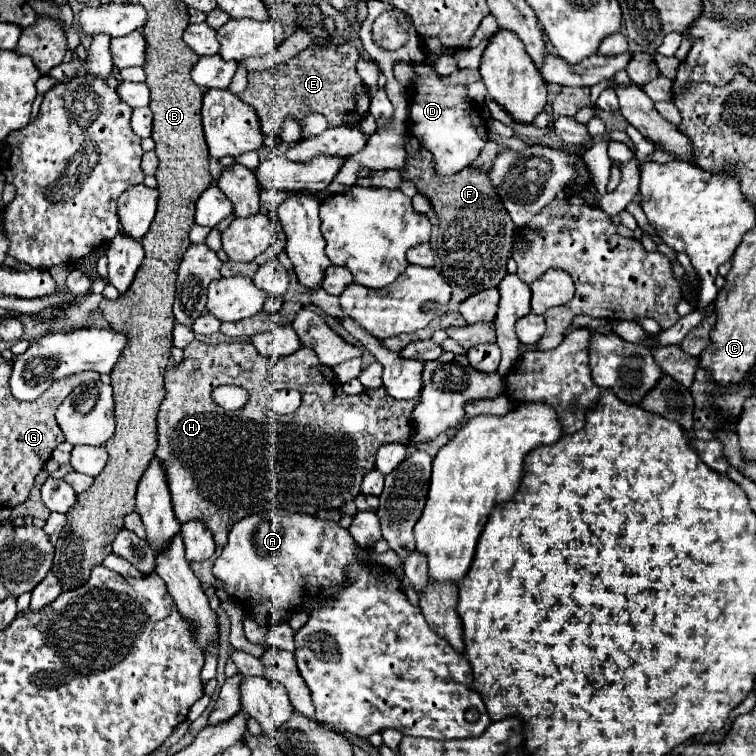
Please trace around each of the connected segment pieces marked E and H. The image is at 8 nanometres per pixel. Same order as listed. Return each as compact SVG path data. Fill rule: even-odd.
M300 6L296 10L300 14L300 26L316 38L316 44L298 52L286 64L248 74L248 88L240 94L240 100L256 110L258 118L262 120L262 132L276 138L282 132L282 120L286 116L294 116L300 122L304 116L318 112L328 118L330 128L358 124L368 114L370 106L366 84L356 72L356 62L360 58L358 48L350 46L348 42L336 48L324 48L324 42L330 38L330 34L324 28L324 16L320 8Z
M194 340L190 342L186 348L184 348L184 360L180 364L174 364L172 368L166 368L166 374L164 374L164 386L166 386L166 398L162 400L160 404L160 412L158 412L158 448L156 448L156 456L166 472L166 482L168 482L168 488L170 488L170 496L172 496L172 506L174 506L174 514L178 518L178 522L188 522L188 520L202 520L210 532L214 534L214 542L218 546L224 546L226 540L228 540L228 532L230 528L240 522L242 518L250 516L250 514L258 514L258 512L266 512L266 510L272 510L274 508L282 508L282 510L290 510L290 512L306 512L306 514L316 514L320 508L340 508L342 504L346 504L348 500L354 500L358 494L360 494L360 482L362 482L362 476L374 468L374 456L376 456L376 450L386 444L386 442L398 442L398 444L406 444L410 440L410 408L414 408L416 400L392 400L392 396L388 396L386 388L376 388L376 390L368 390L368 392L362 392L358 396L350 396L350 394L344 394L342 390L342 384L338 382L336 374L332 372L332 368L320 364L318 356L310 350L310 348L300 348L298 352L290 354L290 356L284 356L280 360L270 360L268 356L260 354L254 344L250 342L224 342L224 344L216 344L216 346L210 346L210 344L204 344L200 340ZM218 386L242 386L246 392L248 392L248 402L244 408L240 410L224 410L220 408L214 400L212 400L212 392L214 388ZM282 388L294 388L302 394L302 404L296 412L292 414L276 414L270 410L270 396L276 392L276 390L282 390Z

